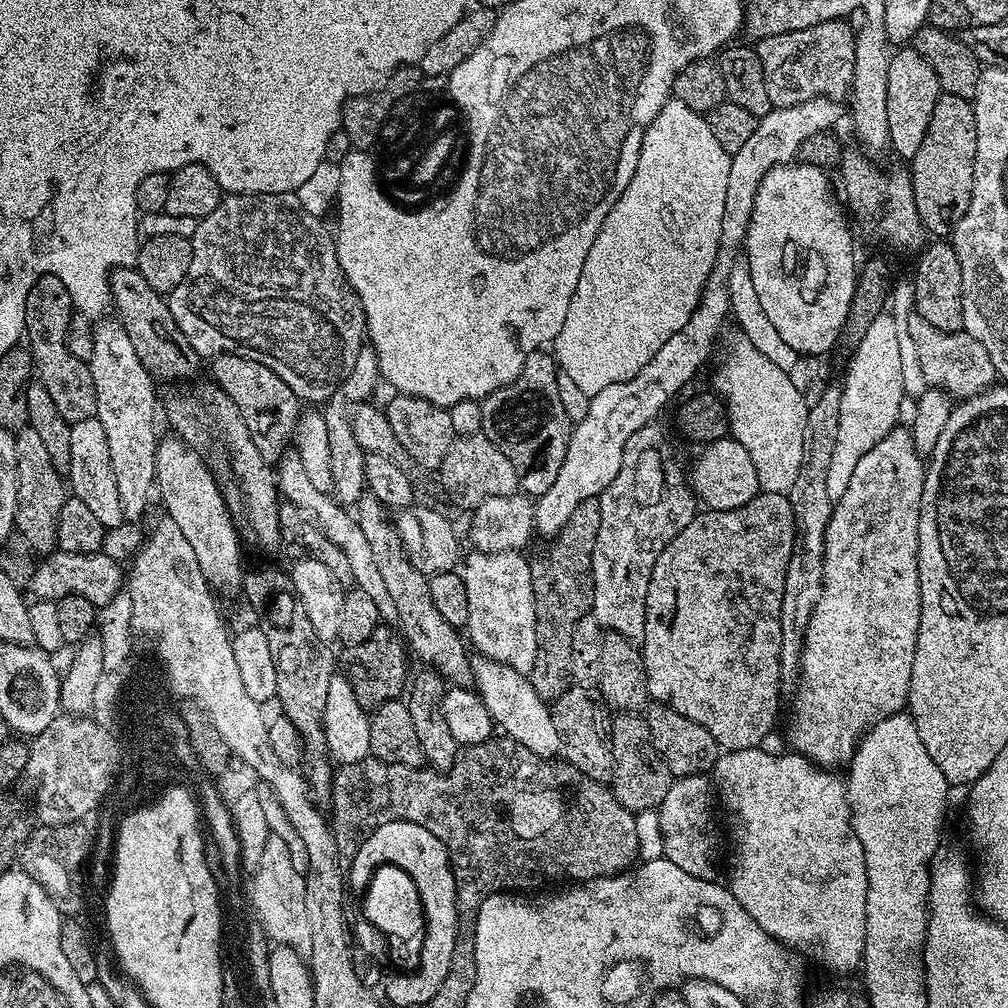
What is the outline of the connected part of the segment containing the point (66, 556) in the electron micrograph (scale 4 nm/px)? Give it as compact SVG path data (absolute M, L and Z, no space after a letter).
M59 550L45 555L39 561L32 575L30 592L37 601L58 601L70 594L78 594L82 598L90 598L97 609L103 609L125 587L126 572L121 561L113 560L103 551L61 552Z

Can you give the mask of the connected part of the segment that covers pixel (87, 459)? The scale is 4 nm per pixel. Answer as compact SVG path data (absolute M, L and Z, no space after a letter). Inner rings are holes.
M90 419L72 425L70 430L70 466L66 473L71 495L82 498L86 507L98 518L98 522L106 530L123 524L125 521L122 502L118 498L118 486L114 482L114 474L110 466L110 446L106 446L106 430L102 430L102 422Z

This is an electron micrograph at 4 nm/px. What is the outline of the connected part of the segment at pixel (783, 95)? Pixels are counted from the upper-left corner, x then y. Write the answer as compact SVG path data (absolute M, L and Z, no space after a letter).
M841 18L827 20L806 30L759 37L754 47L766 74L773 108L794 106L815 96L847 97L854 74L856 35L847 19Z

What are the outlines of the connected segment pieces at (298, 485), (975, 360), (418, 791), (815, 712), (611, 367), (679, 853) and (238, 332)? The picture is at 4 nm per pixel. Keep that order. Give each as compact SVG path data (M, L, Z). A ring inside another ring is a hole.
M294 450L283 454L276 464L277 488L281 497L289 504L295 506L310 526L320 530L330 542L338 545L349 561L352 581L355 587L365 591L371 599L374 606L377 607L381 621L386 624L394 624L397 620L397 610L395 603L390 595L387 585L384 585L382 574L379 573L379 567L375 564L374 554L371 553L371 547L367 544L367 539L363 535L362 528L358 526L355 517L342 505L336 501L329 493L315 489L307 476L307 471L303 467L302 460L298 458Z
M915 314L909 318L909 332L929 388L939 388L961 401L977 396L979 392L985 392L997 383L996 367L994 362L990 362L990 354L986 354L986 346L982 346L982 342L978 342L967 332L938 330L938 326L930 326L926 318Z
M493 738L481 744L465 747L456 763L446 772L438 772L431 766L415 768L414 766L382 762L371 754L365 760L340 764L332 777L331 808L330 827L334 846L338 846L338 866L342 866L345 874L350 870L350 866L354 862L354 854L358 854L362 842L374 830L378 830L378 826L386 826L386 822L398 822L399 820L414 822L418 826L426 826L426 830L430 830L430 834L434 834L434 838L438 838L438 842L442 842L446 846L448 860L452 864L452 873L456 879L456 906L461 913L476 913L485 898L493 896L495 892L511 893L513 890L532 890L528 888L536 888L539 884L548 884L551 880L583 882L597 880L603 876L618 876L621 872L629 871L637 863L640 855L635 815L626 806L622 806L622 802L618 802L618 798L612 793L609 785L594 782L594 778L586 778L586 774L582 774L582 770L578 770L573 764L567 763L563 759L539 756L526 750L526 746L507 738Z
M897 426L878 446L870 450L870 454L862 454L861 460L854 466L854 474L850 477L850 486L846 486L846 494L832 505L830 522L826 526L824 539L824 589L822 598L814 606L814 614L810 614L810 626L804 639L804 654L800 657L800 683L794 689L796 697L792 700L792 724L788 728L788 740L793 749L801 756L808 757L821 766L838 767L847 765L860 743L861 736L872 725L880 720L895 717L895 712L904 712L910 690L910 670L914 670L914 650L916 635L920 621L920 583L918 582L918 518L920 517L920 499L924 489L925 461L917 452L912 433L907 427Z
M670 98L662 106L662 110L654 118L654 122L648 124L642 138L642 150L638 154L638 166L634 170L634 178L630 178L630 186L622 190L618 202L610 206L610 214L606 214L606 222L598 230L598 238L594 238L594 246L590 246L590 254L582 262L582 275L578 278L578 286L574 289L574 298L570 298L570 310L566 310L566 322L562 322L562 330L558 330L554 341L554 355L559 371L565 372L588 396L598 394L598 390L606 390L614 382L626 382L654 358L654 354L669 338L690 318L690 314L696 308L700 296L704 293L704 287L708 281L708 275L716 265L716 255L720 249L720 235L722 234L722 214L726 210L726 182L730 178L731 155L722 150L718 138L710 131L707 119L701 113L690 110L686 102Z
M707 775L673 779L670 790L666 798L662 798L658 809L664 847L663 859L674 862L674 866L686 870L686 874L694 874L694 878L716 880L716 867L720 864L720 852L716 849L717 808L718 800L714 795L714 785Z
M249 192L225 195L213 212L200 217L194 234L190 237L192 242L190 270L186 278L182 278L180 285L166 296L170 314L174 314L176 329L184 335L197 357L211 358L220 356L223 352L233 352L236 356L245 356L254 362L262 362L262 366L270 366L270 370L274 370L274 374L278 374L278 378L282 378L282 382L286 382L286 386L294 390L294 394L301 402L307 402L312 396L320 396L325 402L331 400L334 393L340 389L346 374L350 374L358 354L366 346L366 329L362 302L350 286L338 262L333 233L330 228L328 232L324 222L319 216L311 216L309 212L303 212L295 199L286 198L282 194L250 194Z

